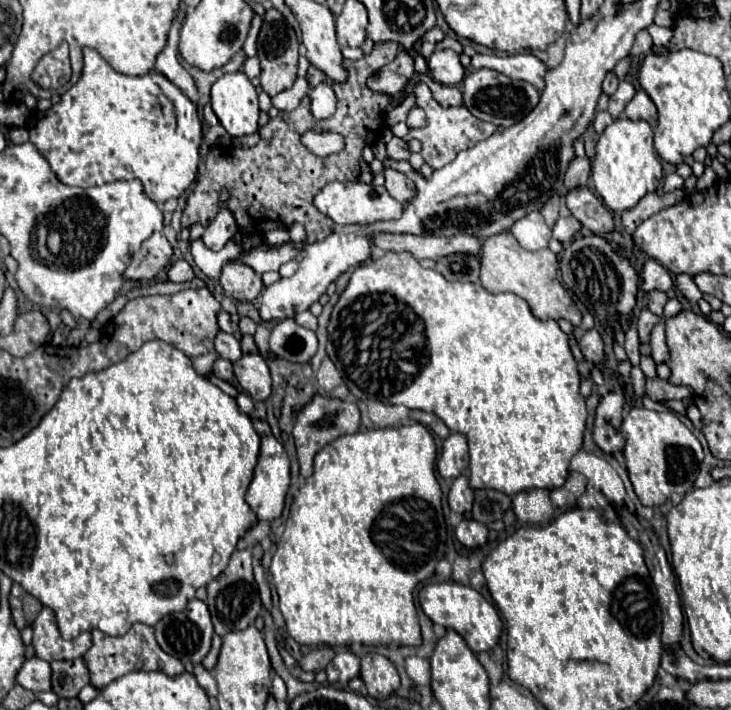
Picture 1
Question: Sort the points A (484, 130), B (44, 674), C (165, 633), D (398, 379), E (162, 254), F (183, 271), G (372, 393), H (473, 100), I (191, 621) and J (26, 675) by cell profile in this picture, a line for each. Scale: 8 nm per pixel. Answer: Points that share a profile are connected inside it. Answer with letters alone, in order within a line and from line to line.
A
B J
C I
D G
E
F
H

